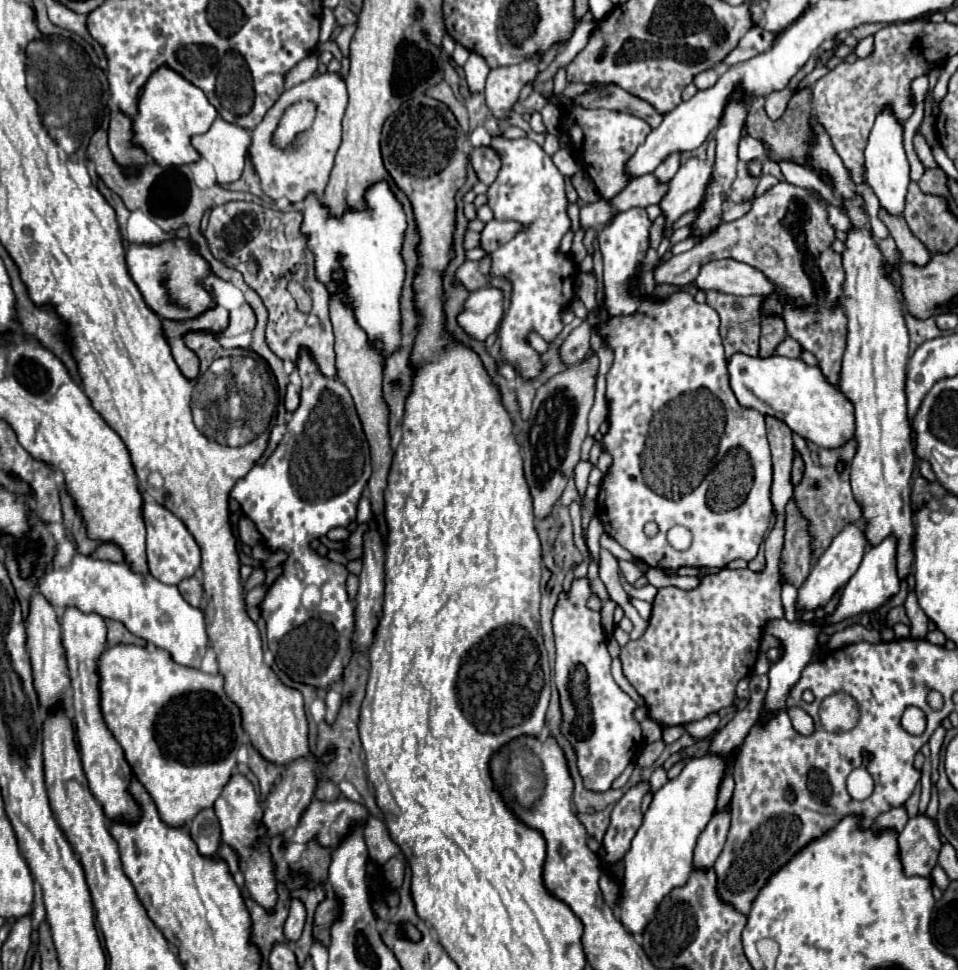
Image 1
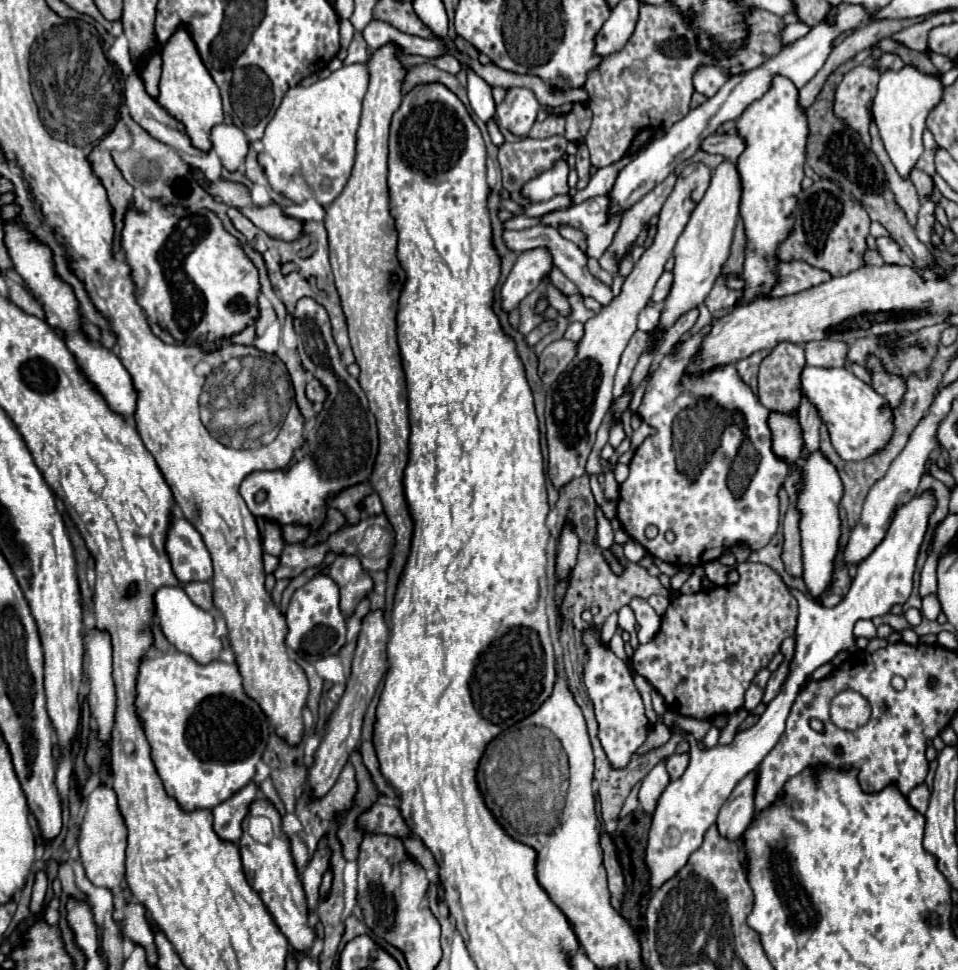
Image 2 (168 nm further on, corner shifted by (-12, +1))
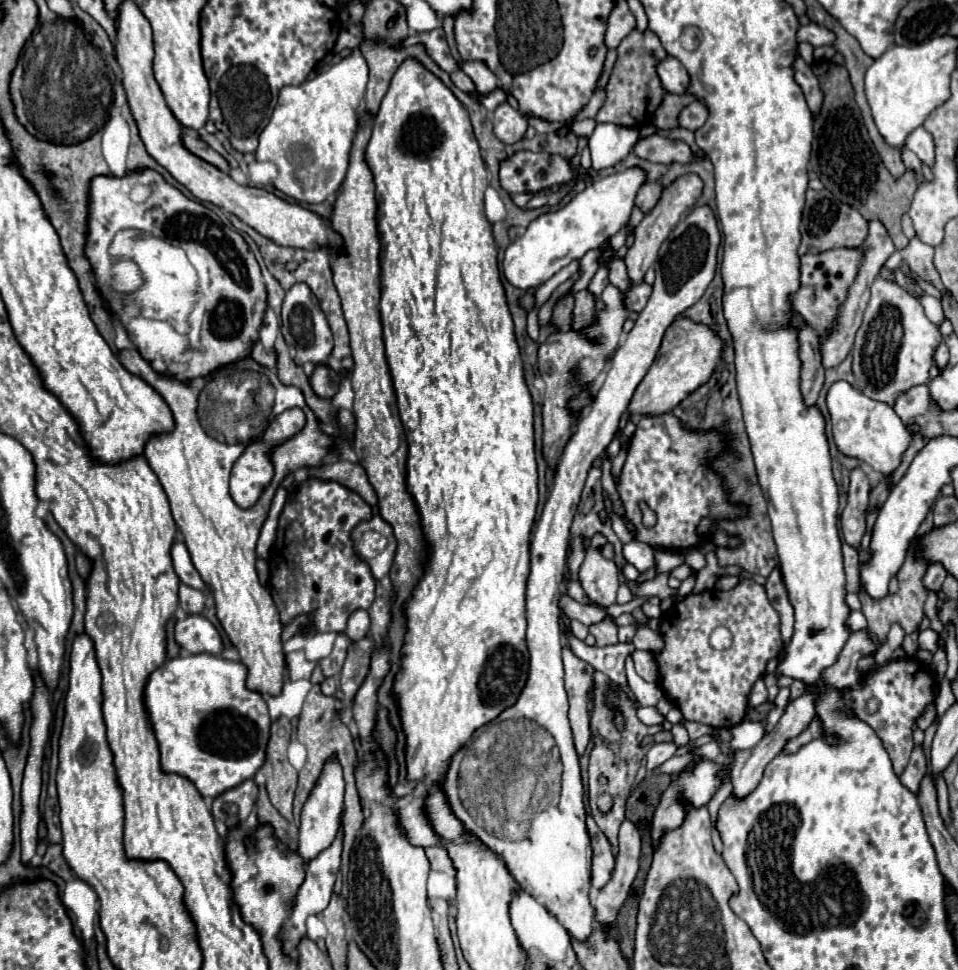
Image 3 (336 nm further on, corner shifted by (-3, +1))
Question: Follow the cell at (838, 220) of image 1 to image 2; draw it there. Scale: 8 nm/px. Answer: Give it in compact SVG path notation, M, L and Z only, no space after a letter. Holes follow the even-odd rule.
M878 236L878 238L876 238L876 248L878 248L880 256L884 258L884 262L914 266L912 260L906 256L906 252L904 252L890 236Z

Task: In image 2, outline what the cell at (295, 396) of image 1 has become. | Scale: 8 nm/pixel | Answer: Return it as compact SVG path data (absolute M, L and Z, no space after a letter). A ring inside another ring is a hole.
M312 378L312 380L306 384L306 396L308 396L310 402L322 402L322 400L324 400L326 392L324 392L324 388L320 386L320 382L318 382L316 378Z

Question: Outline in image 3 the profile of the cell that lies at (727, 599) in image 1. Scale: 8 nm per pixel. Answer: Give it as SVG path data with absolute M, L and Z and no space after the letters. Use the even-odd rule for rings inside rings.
M743 578L733 590L705 590L675 602L675 608L663 614L661 634L665 648L655 654L659 666L659 684L669 700L683 712L685 720L713 728L731 728L743 722L749 692L765 674L767 662L783 652L779 632L779 614L769 604L761 584ZM717 626L731 628L731 648L717 652L709 644L709 634Z

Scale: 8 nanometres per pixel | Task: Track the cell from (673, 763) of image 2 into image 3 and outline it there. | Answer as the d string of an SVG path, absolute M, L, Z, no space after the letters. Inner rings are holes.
M679 722L679 724L673 724L673 728L671 728L671 734L673 734L673 740L675 740L675 744L677 744L677 746L685 746L685 744L689 742L687 728L683 726L683 722Z

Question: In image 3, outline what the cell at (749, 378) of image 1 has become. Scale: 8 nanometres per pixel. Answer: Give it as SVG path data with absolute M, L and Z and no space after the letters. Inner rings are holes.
M839 380L827 394L827 406L833 422L835 444L845 456L859 458L883 476L889 476L901 464L901 456L909 448L915 434L903 424L889 404L869 400L857 388Z

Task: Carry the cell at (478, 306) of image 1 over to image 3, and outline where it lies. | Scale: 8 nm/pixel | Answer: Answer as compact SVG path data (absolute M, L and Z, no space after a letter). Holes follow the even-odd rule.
M627 168L619 174L597 178L565 206L559 206L557 210L535 218L527 226L525 234L505 250L505 278L517 288L535 288L547 282L569 262L579 260L587 250L599 248L627 224L629 214L635 206L635 194L643 182L645 172L641 168Z

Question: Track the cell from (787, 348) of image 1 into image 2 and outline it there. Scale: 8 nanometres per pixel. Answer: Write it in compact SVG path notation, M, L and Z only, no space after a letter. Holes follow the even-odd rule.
M818 340L806 342L806 364L808 366L824 366L824 368L838 368L844 366L848 346L846 342L832 342L832 340Z

